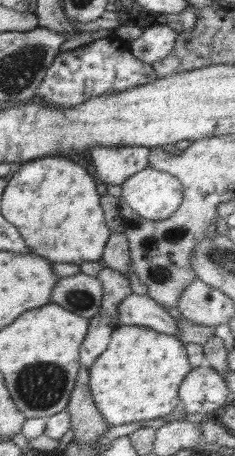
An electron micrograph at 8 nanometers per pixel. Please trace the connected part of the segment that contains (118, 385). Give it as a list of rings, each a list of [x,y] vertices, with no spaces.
[[[117,325],[107,349],[88,369],[90,392],[109,426],[145,422],[169,416],[180,404],[179,386],[190,367],[186,350],[176,337],[147,326]]]

